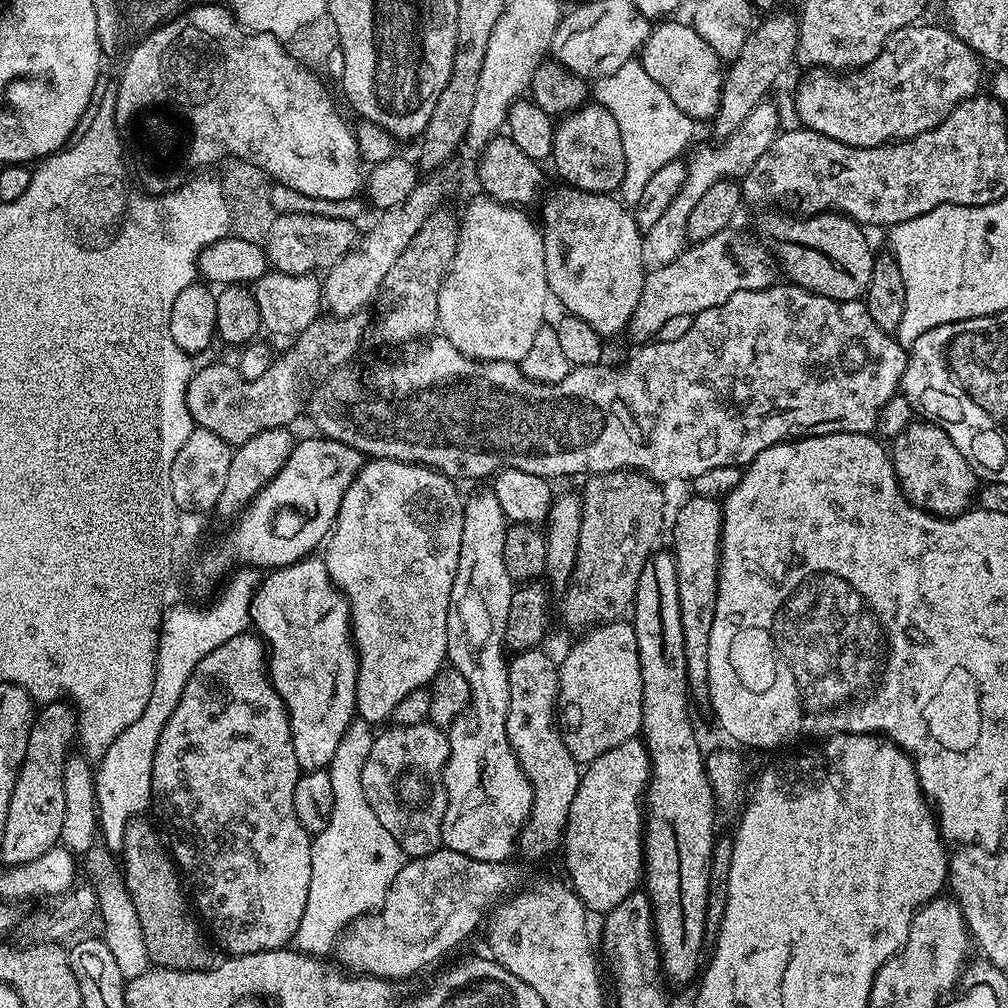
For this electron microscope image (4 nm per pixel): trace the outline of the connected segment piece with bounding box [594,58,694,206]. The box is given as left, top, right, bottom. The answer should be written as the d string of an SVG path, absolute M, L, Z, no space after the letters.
M636 58L618 66L614 74L601 76L595 81L594 100L608 110L618 124L624 151L624 177L621 178L618 196L625 205L635 206L650 177L681 155L680 151L692 138L694 121L670 102L670 94L666 94L650 74L646 74Z

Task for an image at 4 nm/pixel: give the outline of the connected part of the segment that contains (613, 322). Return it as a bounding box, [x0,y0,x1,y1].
[540,186,646,338]

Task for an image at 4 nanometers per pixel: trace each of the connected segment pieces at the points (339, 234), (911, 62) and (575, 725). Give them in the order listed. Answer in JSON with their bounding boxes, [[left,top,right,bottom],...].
[[262,214,358,276],[796,22,982,148],[556,619,642,766]]

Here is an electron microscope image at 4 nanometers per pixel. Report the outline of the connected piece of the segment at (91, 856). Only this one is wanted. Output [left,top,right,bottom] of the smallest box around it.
[82,836,150,980]

